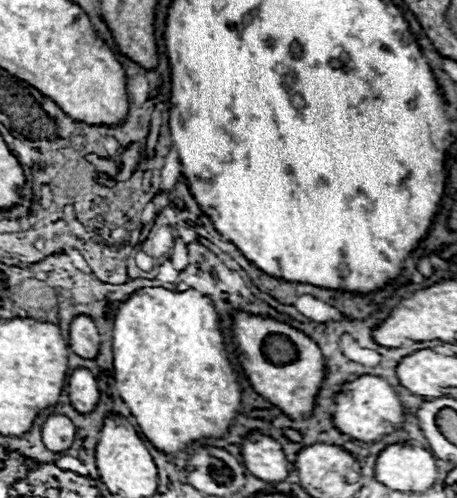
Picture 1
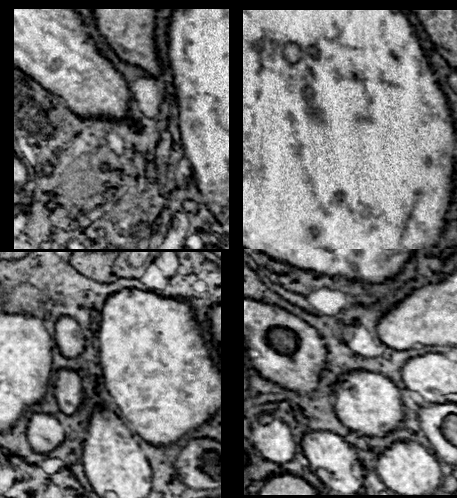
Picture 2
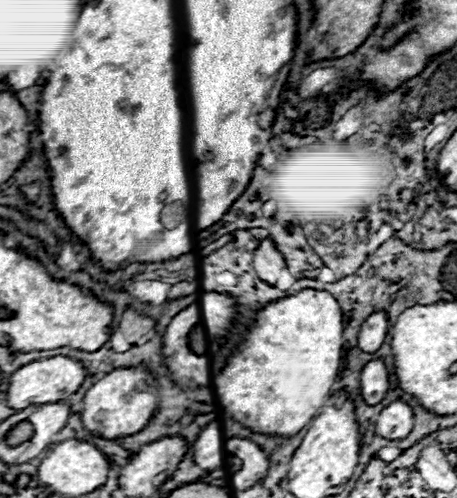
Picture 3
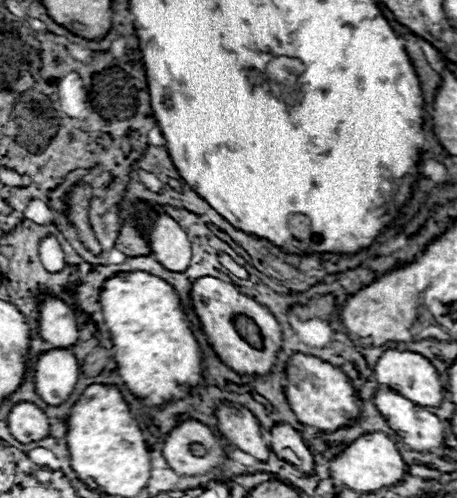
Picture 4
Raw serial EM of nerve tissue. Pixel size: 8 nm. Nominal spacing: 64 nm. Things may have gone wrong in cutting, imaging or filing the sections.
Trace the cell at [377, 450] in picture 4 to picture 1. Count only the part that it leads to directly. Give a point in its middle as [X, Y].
[404, 467]

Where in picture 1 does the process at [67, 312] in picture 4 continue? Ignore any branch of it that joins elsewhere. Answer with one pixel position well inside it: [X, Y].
[85, 339]

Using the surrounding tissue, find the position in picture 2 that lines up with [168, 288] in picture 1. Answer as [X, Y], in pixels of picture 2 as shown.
[154, 290]

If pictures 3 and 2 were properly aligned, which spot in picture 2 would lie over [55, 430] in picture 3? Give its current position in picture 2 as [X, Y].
[422, 426]

